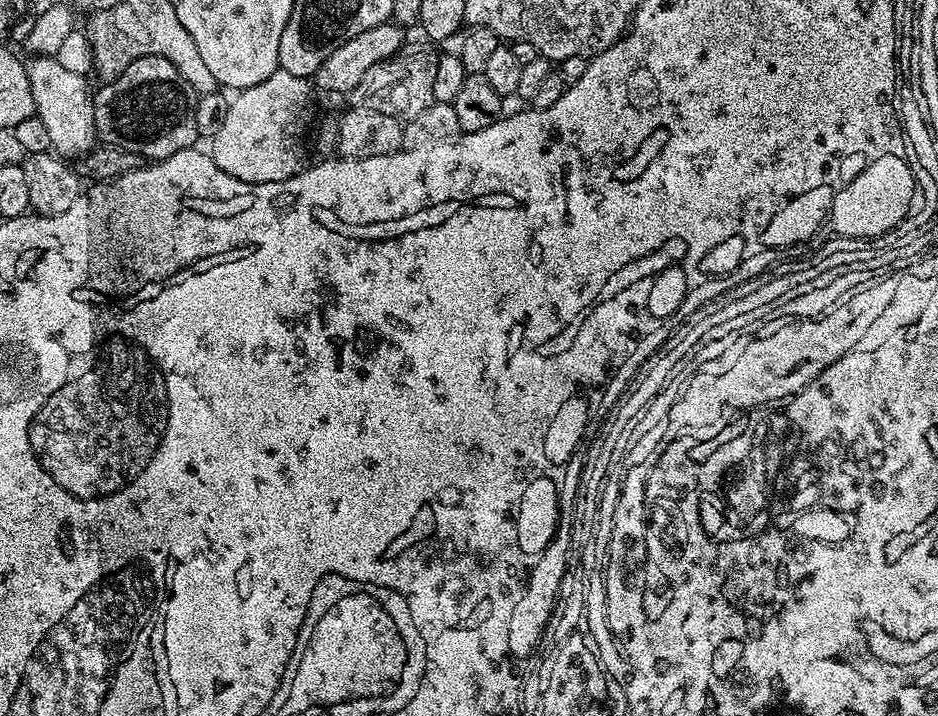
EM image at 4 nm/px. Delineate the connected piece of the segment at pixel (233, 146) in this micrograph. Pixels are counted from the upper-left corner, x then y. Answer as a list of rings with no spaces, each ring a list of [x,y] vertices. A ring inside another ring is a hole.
[[[283,70],[254,86],[239,89],[228,101],[224,125],[210,137],[213,162],[226,174],[251,184],[282,182],[304,171],[308,156],[304,139],[312,124],[312,92],[309,77]]]

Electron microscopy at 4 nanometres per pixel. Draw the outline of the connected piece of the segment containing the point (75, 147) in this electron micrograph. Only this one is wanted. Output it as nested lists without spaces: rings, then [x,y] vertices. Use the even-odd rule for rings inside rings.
[[[36,56],[33,64],[27,65],[28,77],[30,78],[30,90],[34,94],[35,115],[46,125],[50,134],[52,152],[61,158],[81,158],[89,154],[98,144],[96,135],[96,123],[94,122],[94,95],[93,85],[88,85],[89,77],[84,74],[74,74],[66,70],[55,56]]]

